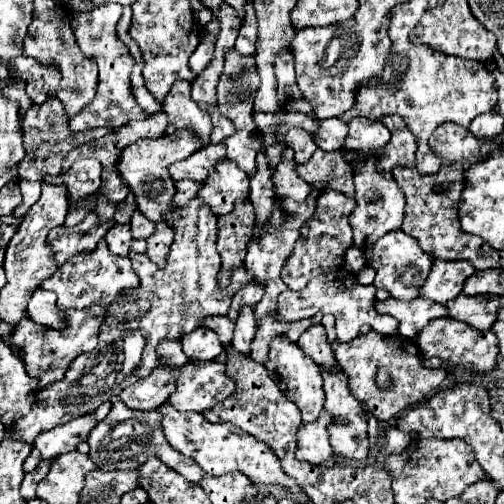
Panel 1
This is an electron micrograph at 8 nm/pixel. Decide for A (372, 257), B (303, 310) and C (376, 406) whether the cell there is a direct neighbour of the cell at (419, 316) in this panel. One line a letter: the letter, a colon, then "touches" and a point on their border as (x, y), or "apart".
A: touches (403, 300)
B: touches (386, 314)
C: touches (404, 336)

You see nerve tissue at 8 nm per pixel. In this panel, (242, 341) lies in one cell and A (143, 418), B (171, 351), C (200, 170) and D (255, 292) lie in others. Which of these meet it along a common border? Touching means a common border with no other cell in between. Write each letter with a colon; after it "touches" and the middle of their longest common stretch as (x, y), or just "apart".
A: apart
B: apart
C: apart
D: touches (240, 309)

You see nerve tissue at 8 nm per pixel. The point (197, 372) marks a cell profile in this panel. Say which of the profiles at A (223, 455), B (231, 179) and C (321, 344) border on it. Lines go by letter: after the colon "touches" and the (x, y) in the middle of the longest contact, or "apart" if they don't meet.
A: touches (181, 410)
B: apart
C: apart

